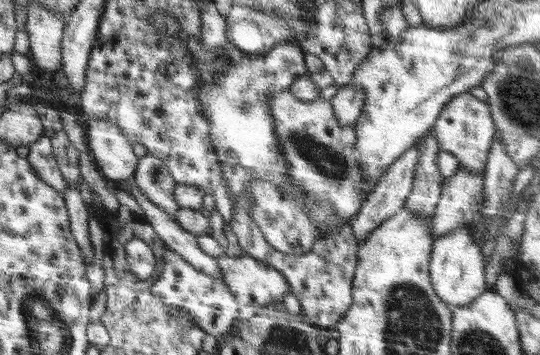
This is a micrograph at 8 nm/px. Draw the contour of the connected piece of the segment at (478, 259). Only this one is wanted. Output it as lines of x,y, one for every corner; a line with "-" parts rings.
468,226
446,233
433,242
429,280
433,291
451,309
467,306
490,287
485,283
485,258
481,247
472,240

